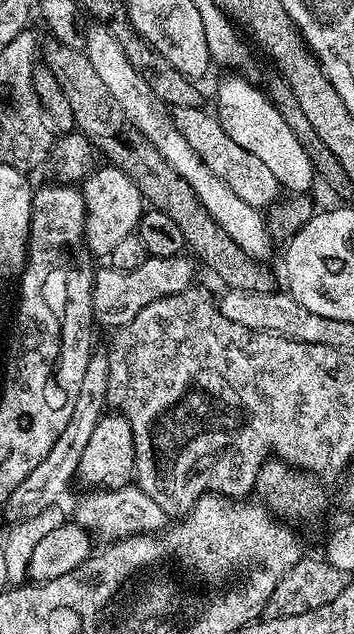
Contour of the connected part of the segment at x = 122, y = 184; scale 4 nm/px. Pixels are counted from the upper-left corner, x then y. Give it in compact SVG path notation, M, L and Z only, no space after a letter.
M96 167L82 181L81 191L85 202L85 238L92 257L110 257L116 246L130 236L136 235L139 219L145 211L145 201L137 186L120 168Z

